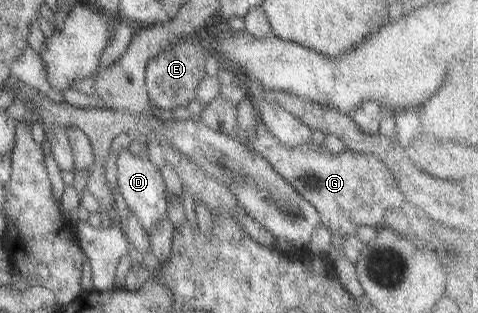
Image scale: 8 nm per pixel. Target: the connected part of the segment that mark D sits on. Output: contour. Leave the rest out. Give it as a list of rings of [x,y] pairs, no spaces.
[[[126,147],[122,148],[119,155],[115,157],[115,165],[117,166],[116,189],[124,200],[126,209],[131,211],[148,235],[148,231],[153,229],[158,221],[166,217],[167,191],[161,178],[161,171],[143,155],[131,155]]]

